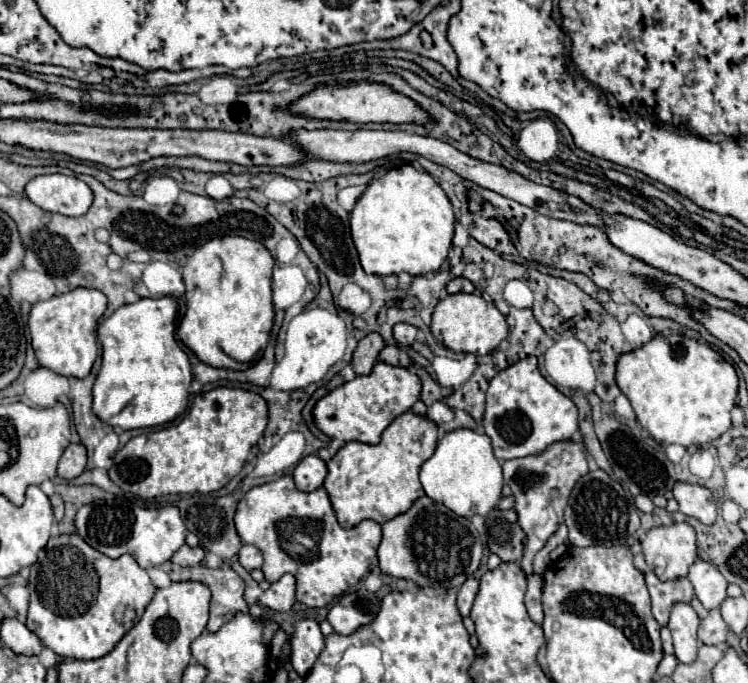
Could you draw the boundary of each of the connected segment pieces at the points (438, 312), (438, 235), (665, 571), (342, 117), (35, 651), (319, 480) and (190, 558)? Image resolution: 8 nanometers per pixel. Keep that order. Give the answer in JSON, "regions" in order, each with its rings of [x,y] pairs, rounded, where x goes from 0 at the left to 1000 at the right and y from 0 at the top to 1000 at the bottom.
{"regions":[[[[598,432],[592,441],[582,447],[576,461],[576,488],[579,493],[598,511],[608,517],[632,517],[632,520],[654,520],[667,508],[667,502],[678,493],[678,470],[667,458],[659,444],[651,444],[640,432]]],[[[539,242],[499,265],[469,309],[469,350],[488,400],[507,406],[582,400],[598,379],[608,315],[603,294],[571,250]]],[[[921,766],[873,772],[857,792],[868,830],[884,851],[918,845],[918,833],[932,821],[929,775]]],[[[456,122],[445,127],[424,127],[413,139],[402,142],[389,154],[389,163],[402,165],[408,171],[424,171],[424,174],[445,174],[445,177],[472,177],[472,180],[563,180],[568,183],[574,168],[547,142],[528,136],[520,124],[509,122]]],[[[7,906],[1,915],[1,939],[23,959],[52,959],[57,944],[52,941],[49,930],[36,921],[33,912],[25,906]]],[[[424,666],[405,669],[392,690],[392,701],[394,701],[394,710],[400,719],[426,716],[432,710],[434,698],[437,698],[437,681]]],[[[245,798],[231,816],[229,816],[229,824],[234,827],[242,827],[242,830],[255,830],[255,827],[266,827],[274,816],[274,807],[269,801],[253,801],[253,798]]]]}

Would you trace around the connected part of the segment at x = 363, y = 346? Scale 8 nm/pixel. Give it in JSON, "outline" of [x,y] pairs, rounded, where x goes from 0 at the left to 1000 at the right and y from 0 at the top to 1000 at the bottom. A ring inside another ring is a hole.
{"outline":[[[493,488],[491,493],[485,493],[477,502],[477,511],[472,517],[472,529],[469,529],[472,543],[477,549],[493,549],[499,534],[504,531],[504,523],[507,523],[512,508],[515,508],[515,502],[512,502],[507,488]]]}

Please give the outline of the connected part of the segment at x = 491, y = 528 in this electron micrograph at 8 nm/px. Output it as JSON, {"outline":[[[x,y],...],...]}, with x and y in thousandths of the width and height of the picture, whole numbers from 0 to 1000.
{"outline":[[[659,745],[651,751],[651,804],[662,813],[670,816],[672,824],[691,824],[699,816],[699,792],[702,792],[702,780],[691,766],[691,751],[689,745],[680,748],[670,748],[670,745]]]}

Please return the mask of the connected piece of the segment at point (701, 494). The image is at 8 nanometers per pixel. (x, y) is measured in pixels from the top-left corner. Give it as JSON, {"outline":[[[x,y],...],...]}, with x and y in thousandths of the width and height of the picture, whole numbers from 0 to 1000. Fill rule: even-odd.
{"outline":[[[902,707],[900,728],[908,736],[908,748],[913,754],[929,757],[943,769],[953,769],[959,757],[959,739],[948,716],[937,710],[921,710],[921,707]]]}

